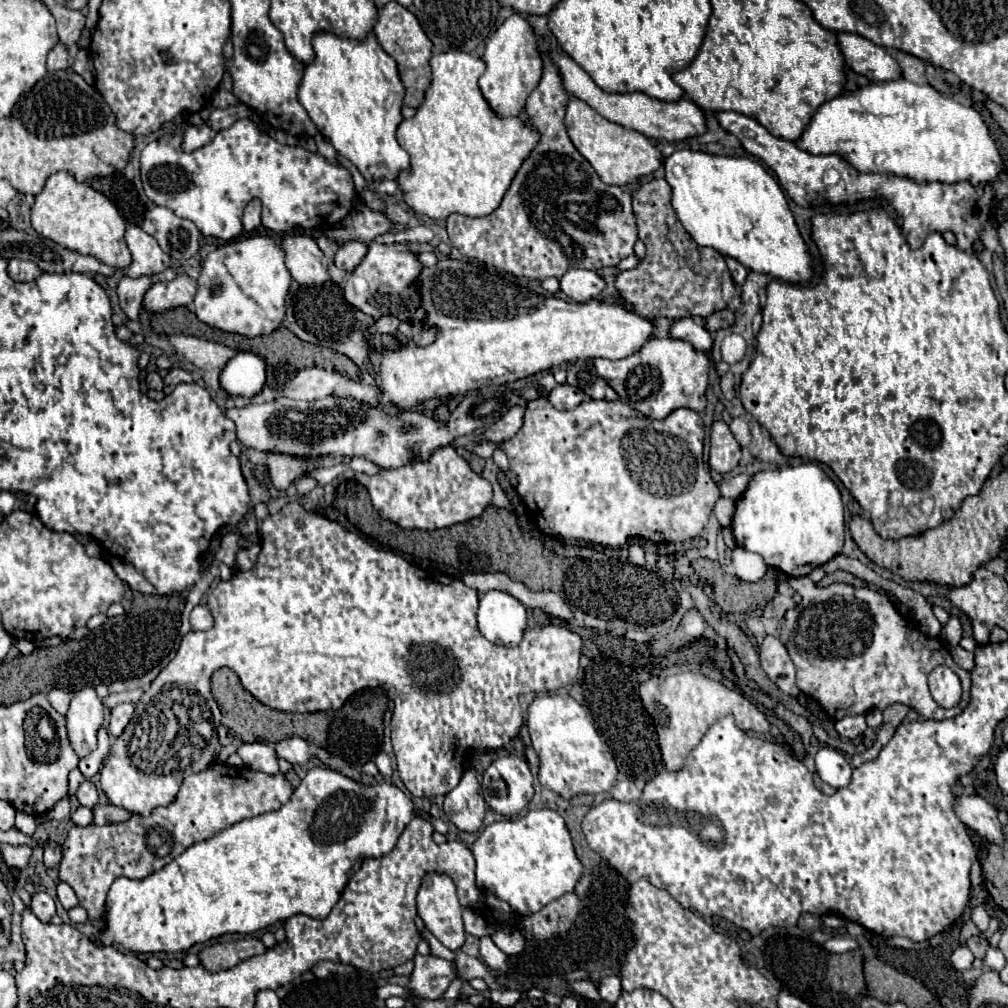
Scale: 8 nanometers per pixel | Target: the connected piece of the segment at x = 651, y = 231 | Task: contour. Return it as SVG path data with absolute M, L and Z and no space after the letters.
M665 178L643 182L633 196L633 212L639 240L647 248L647 256L637 268L617 274L615 288L623 300L643 318L705 318L727 308L735 296L735 284L727 270L725 258L713 248L701 248L689 238L671 208L671 188Z

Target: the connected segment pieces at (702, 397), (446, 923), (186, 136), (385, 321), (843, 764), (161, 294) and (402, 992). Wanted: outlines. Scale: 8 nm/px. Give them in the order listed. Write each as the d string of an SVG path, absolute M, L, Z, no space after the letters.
M651 338L639 352L621 360L595 360L599 376L607 380L619 398L653 420L663 420L678 408L703 412L707 406L709 366L711 364L705 352L693 348L693 344L685 340L675 338Z
M429 872L419 888L419 894L417 894L417 914L421 916L421 920L425 922L425 928L443 944L447 946L449 950L459 950L463 948L465 944L465 928L463 928L463 920L461 920L461 904L457 900L457 894L455 894L455 884L449 876L445 874L435 874L435 872Z
M207 124L201 126L201 128L191 126L191 128L187 128L183 132L183 144L181 144L181 148L185 152L195 152L195 150L203 148L205 144L209 144L213 138L215 138L215 132Z
M387 314L387 316L377 318L377 320L367 328L367 332L369 332L371 336L375 336L375 334L389 334L389 336L395 336L395 338L397 338L399 324L401 324L401 320L399 320L399 318L395 318L395 316Z
M823 746L815 756L817 774L833 788L845 788L851 782L851 766L841 752Z
M179 272L171 282L153 284L143 298L143 306L151 312L165 312L169 308L191 304L195 292L197 280L193 280L187 272Z
M385 984L377 990L377 998L381 998L381 1000L387 1000L391 996L407 996L407 990L401 986L393 986L393 984Z

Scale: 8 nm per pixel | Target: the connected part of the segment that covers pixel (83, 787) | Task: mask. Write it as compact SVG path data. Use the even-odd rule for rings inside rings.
M85 780L85 782L79 784L79 790L77 790L75 796L77 796L79 804L85 806L85 808L93 808L97 804L97 788L89 780Z

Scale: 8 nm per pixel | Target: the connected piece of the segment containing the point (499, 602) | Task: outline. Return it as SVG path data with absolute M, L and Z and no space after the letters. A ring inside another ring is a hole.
M489 590L479 598L477 622L481 634L501 646L517 646L527 626L525 606L507 592Z

